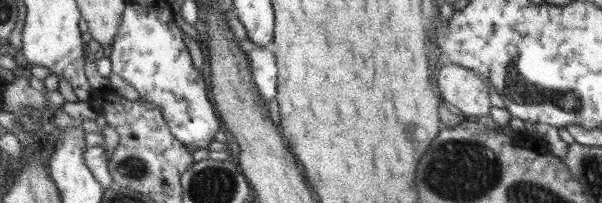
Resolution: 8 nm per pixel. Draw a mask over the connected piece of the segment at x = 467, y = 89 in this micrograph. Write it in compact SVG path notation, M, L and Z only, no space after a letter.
M458 64L440 65L436 80L446 105L456 106L466 117L491 113L488 86L480 74Z

